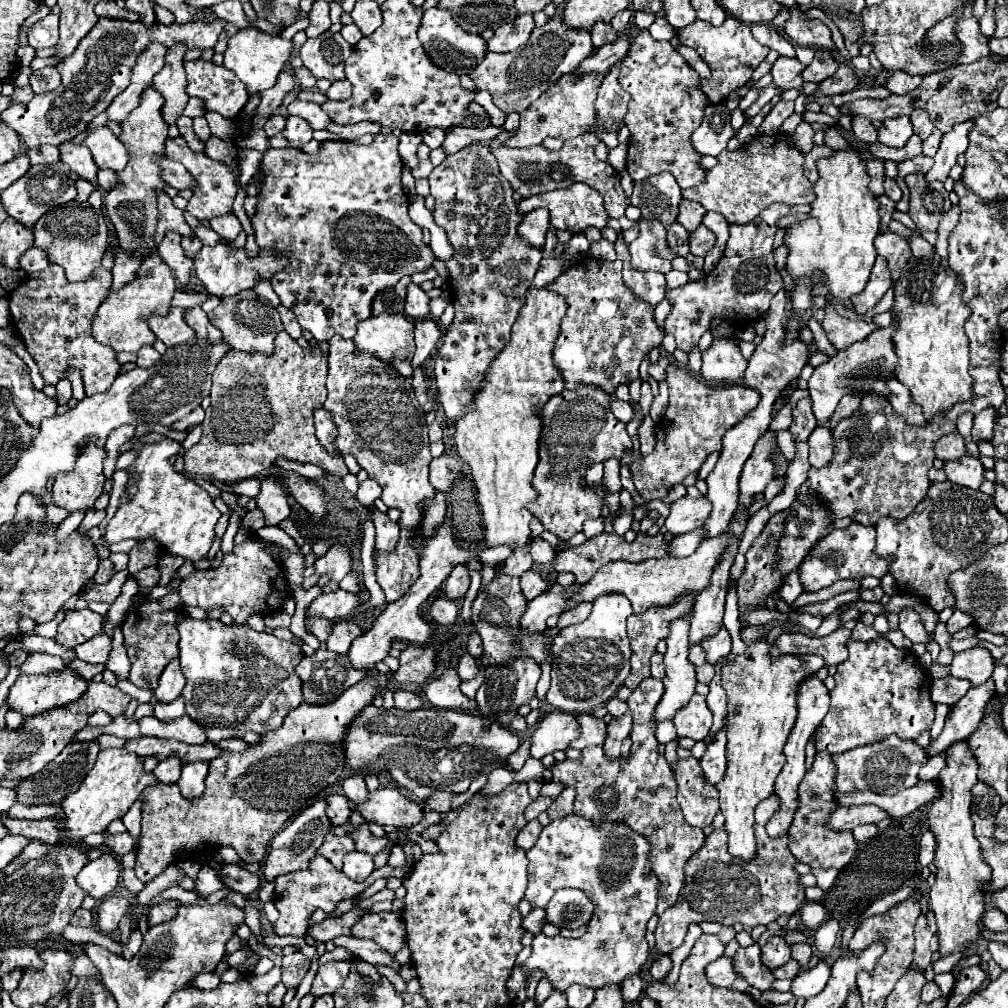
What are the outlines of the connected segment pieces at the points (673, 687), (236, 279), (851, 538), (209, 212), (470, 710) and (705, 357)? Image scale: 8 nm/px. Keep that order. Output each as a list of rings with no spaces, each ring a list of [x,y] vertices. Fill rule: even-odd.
[[[688,612],[686,616],[680,616],[676,620],[672,620],[670,624],[670,636],[666,638],[668,642],[668,650],[666,650],[666,676],[664,676],[664,696],[660,698],[656,710],[654,710],[654,722],[664,722],[664,720],[674,720],[674,716],[678,714],[680,708],[684,708],[690,698],[694,696],[694,688],[696,688],[696,666],[688,660],[690,654],[690,620],[692,620],[692,612]]]
[[[220,242],[216,246],[202,246],[202,250],[194,256],[196,276],[200,278],[200,282],[204,284],[204,288],[210,294],[216,294],[220,298],[230,296],[230,294],[238,294],[242,290],[248,290],[260,278],[270,280],[270,274],[274,274],[276,270],[282,270],[286,264],[288,264],[288,258],[274,256],[274,254],[264,252],[264,250],[260,250],[260,254],[256,258],[248,258],[244,254],[244,250],[232,250],[224,242]]]
[[[852,522],[848,528],[832,530],[828,536],[816,542],[816,546],[806,554],[804,562],[798,568],[800,582],[806,592],[818,592],[838,580],[862,580],[864,576],[882,578],[888,572],[888,560],[874,554],[876,530],[874,526],[864,526]]]
[[[182,136],[166,138],[166,156],[170,160],[178,160],[180,164],[184,164],[186,170],[198,182],[196,190],[192,190],[194,196],[188,200],[186,212],[196,216],[198,220],[212,220],[214,216],[220,216],[224,212],[232,212],[232,202],[234,202],[234,196],[236,196],[236,176],[232,174],[232,170],[226,164],[208,158],[204,152],[192,152]]]
[[[446,666],[442,676],[436,676],[426,684],[424,694],[432,706],[448,706],[448,708],[454,708],[454,710],[460,710],[466,714],[476,714],[476,708],[478,708],[476,700],[462,694],[460,684],[462,684],[462,680],[460,680],[456,668]]]
[[[714,340],[714,344],[702,352],[702,378],[706,382],[740,382],[748,360],[742,358],[734,340]]]

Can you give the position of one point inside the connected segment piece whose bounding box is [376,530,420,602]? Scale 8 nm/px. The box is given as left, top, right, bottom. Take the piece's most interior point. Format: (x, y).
(396, 572)

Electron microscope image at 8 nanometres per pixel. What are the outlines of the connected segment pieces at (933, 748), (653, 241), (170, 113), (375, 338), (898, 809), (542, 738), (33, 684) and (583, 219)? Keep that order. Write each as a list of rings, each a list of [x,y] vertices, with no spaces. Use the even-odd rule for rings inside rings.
[[[992,678],[980,686],[970,688],[966,692],[966,696],[954,704],[950,716],[946,718],[946,726],[944,726],[942,734],[930,742],[930,746],[928,746],[930,754],[940,754],[950,744],[954,744],[958,740],[966,740],[972,732],[976,732],[978,724],[982,722],[982,718],[986,714],[986,706],[994,696],[996,696],[996,686],[994,686]]]
[[[640,220],[640,236],[630,244],[630,256],[632,256],[632,266],[640,272],[648,272],[648,270],[654,270],[654,272],[670,272],[672,270],[672,260],[678,256],[670,246],[668,246],[668,240],[666,240],[666,228],[656,222],[656,220]]]
[[[172,46],[166,54],[164,68],[154,76],[154,90],[158,90],[164,98],[160,114],[166,124],[176,124],[178,116],[184,112],[190,100],[190,96],[186,94],[184,52],[186,46]]]
[[[380,314],[380,316],[370,316],[358,324],[358,334],[354,336],[356,352],[368,352],[376,356],[378,360],[390,364],[396,368],[402,376],[412,374],[412,354],[414,354],[414,324],[404,316],[404,314]]]
[[[936,780],[930,782],[918,782],[912,788],[906,788],[902,792],[896,792],[892,796],[888,794],[872,794],[872,792],[856,792],[856,794],[840,794],[836,792],[836,802],[840,806],[852,806],[852,804],[876,804],[884,810],[888,810],[890,816],[902,818],[910,812],[918,810],[920,806],[936,800],[940,796],[940,784]]]
[[[550,712],[530,736],[530,756],[542,758],[554,754],[556,750],[566,750],[572,740],[580,734],[580,726],[574,714],[568,712]]]
[[[70,670],[48,676],[22,674],[10,688],[6,704],[8,710],[16,710],[24,718],[30,718],[76,702],[86,688],[88,682]]]
[[[578,182],[568,186],[568,188],[560,188],[560,190],[552,190],[552,192],[546,192],[546,194],[542,192],[542,194],[536,194],[536,196],[522,198],[516,206],[518,206],[520,214],[532,212],[536,208],[546,208],[550,212],[552,226],[558,228],[558,230],[584,232],[588,226],[596,226],[596,228],[602,230],[606,226],[606,220],[608,220],[608,214],[604,210],[600,194],[596,194],[596,190],[592,190],[588,184],[578,184]]]

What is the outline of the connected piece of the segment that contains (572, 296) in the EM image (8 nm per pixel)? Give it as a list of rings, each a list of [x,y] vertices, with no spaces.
[[[586,258],[570,266],[564,274],[560,274],[552,284],[546,286],[548,290],[564,296],[568,304],[568,312],[560,324],[560,336],[554,344],[554,366],[564,378],[564,386],[568,390],[576,388],[576,384],[596,384],[604,392],[614,394],[618,384],[630,384],[638,378],[638,366],[644,356],[654,348],[660,346],[664,330],[660,330],[654,322],[654,308],[646,302],[636,302],[630,290],[622,282],[622,262],[606,262],[596,258]]]

